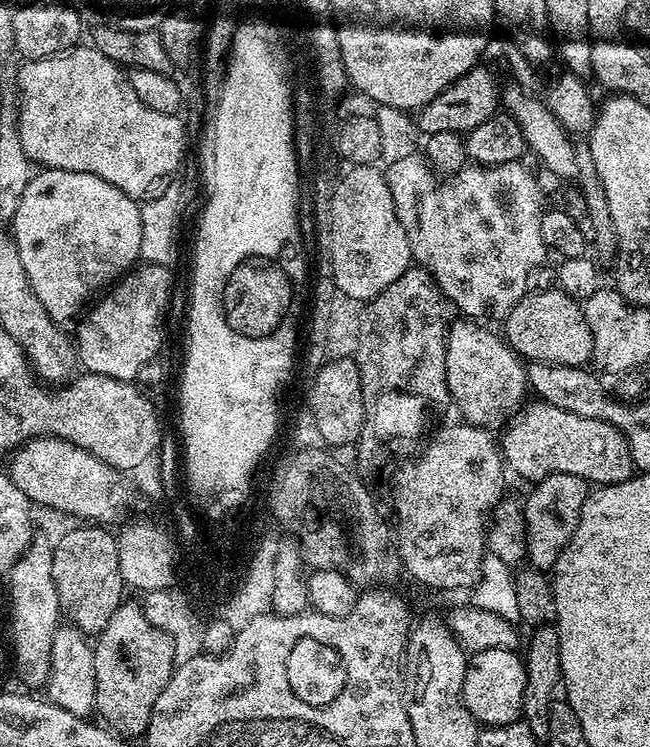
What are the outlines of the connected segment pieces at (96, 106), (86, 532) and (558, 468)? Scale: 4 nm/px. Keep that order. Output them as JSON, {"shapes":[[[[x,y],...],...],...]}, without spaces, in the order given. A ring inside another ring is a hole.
{"shapes":[[[[75,46],[67,51],[60,52],[56,56],[44,57],[41,60],[28,60],[21,63],[18,68],[18,123],[20,126],[20,137],[22,146],[26,150],[29,160],[33,165],[41,169],[57,168],[58,170],[70,170],[71,172],[85,172],[94,174],[122,190],[127,196],[132,198],[143,192],[144,188],[161,172],[168,171],[169,168],[175,167],[176,160],[180,157],[181,133],[185,130],[185,121],[179,115],[171,116],[170,114],[158,114],[158,110],[150,110],[138,94],[134,94],[132,81],[126,75],[125,69],[116,64],[106,54],[102,54],[96,48],[91,46]]],[[[104,526],[80,527],[84,528],[72,528],[60,541],[55,541],[52,577],[63,615],[73,616],[81,632],[98,634],[125,599],[126,585],[118,564],[116,536]]],[[[539,398],[533,401],[533,404],[523,405],[525,408],[513,418],[504,437],[498,440],[502,459],[511,471],[513,468],[522,479],[529,482],[544,480],[555,472],[569,472],[592,486],[617,484],[633,476],[634,465],[628,440],[613,424],[582,418]]]]}

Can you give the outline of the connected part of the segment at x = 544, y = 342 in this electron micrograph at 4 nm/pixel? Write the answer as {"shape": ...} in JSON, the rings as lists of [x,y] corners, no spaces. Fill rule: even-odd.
{"shape":[[[553,286],[545,292],[529,291],[509,316],[503,317],[502,335],[509,348],[525,361],[579,368],[592,358],[592,335],[581,301]]]}

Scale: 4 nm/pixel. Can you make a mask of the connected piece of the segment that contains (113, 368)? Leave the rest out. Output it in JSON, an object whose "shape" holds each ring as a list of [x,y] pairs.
{"shape":[[[141,263],[119,277],[95,301],[96,308],[87,309],[88,317],[86,312],[79,321],[80,329],[74,332],[78,360],[87,371],[132,382],[155,361],[152,359],[164,344],[164,315],[172,296],[172,271],[163,264]]]}

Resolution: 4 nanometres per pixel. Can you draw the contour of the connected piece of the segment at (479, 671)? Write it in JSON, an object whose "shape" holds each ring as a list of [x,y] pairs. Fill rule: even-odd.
{"shape":[[[494,648],[471,653],[462,682],[462,698],[466,710],[480,726],[497,728],[503,724],[515,724],[522,716],[523,690],[526,689],[526,682],[527,674],[519,651]]]}

